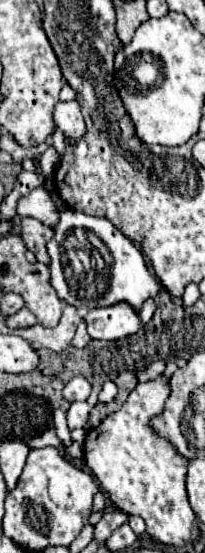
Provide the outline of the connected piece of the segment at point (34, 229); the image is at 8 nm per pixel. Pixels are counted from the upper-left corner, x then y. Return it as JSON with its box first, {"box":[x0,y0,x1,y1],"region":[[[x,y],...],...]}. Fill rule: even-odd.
{"box":[21,218,53,264],"region":[[[23,218],[21,220],[21,238],[23,238],[25,246],[37,256],[39,262],[43,262],[43,264],[51,262],[47,248],[45,248],[45,244],[53,238],[51,228],[47,228],[45,224],[41,224],[35,218]]]}

